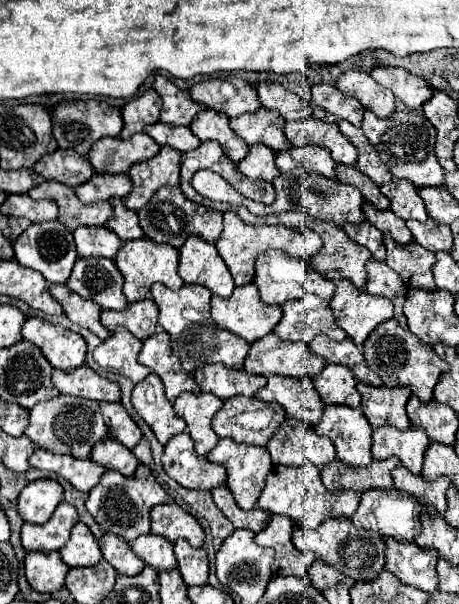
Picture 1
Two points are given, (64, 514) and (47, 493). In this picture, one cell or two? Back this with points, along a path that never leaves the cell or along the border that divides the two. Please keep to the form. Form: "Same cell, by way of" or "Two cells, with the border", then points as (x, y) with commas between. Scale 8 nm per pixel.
Two cells, with the border (24, 522), (46, 523), (55, 512), (57, 505), (64, 500)

